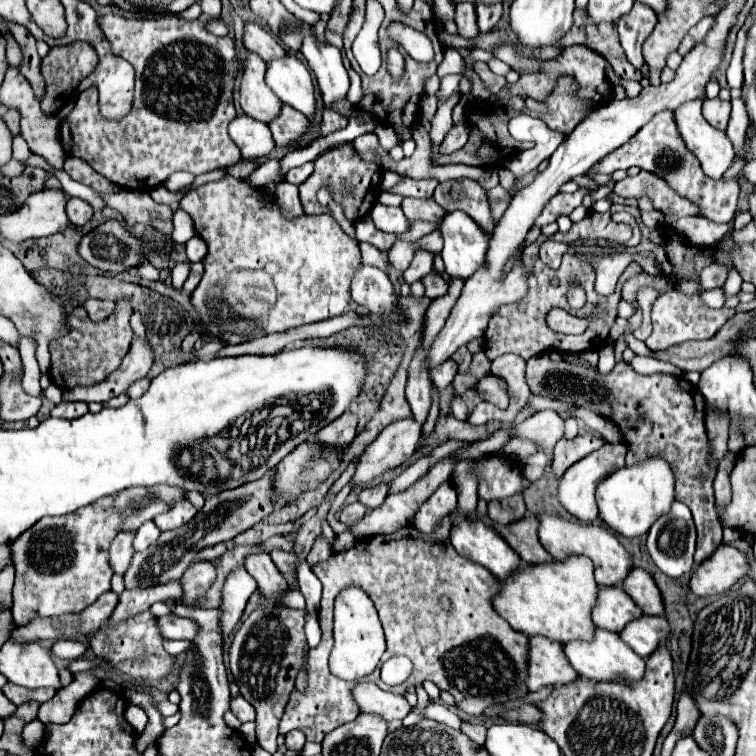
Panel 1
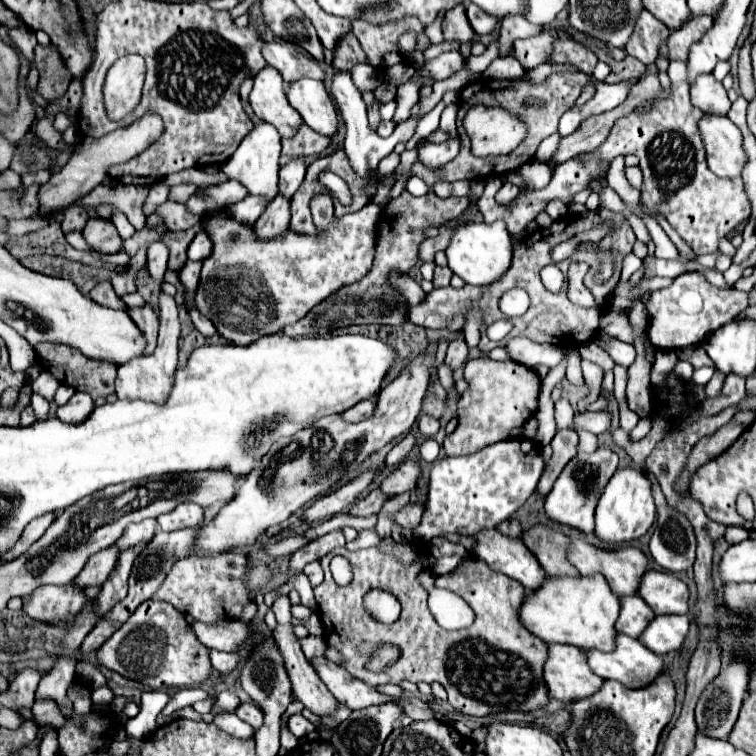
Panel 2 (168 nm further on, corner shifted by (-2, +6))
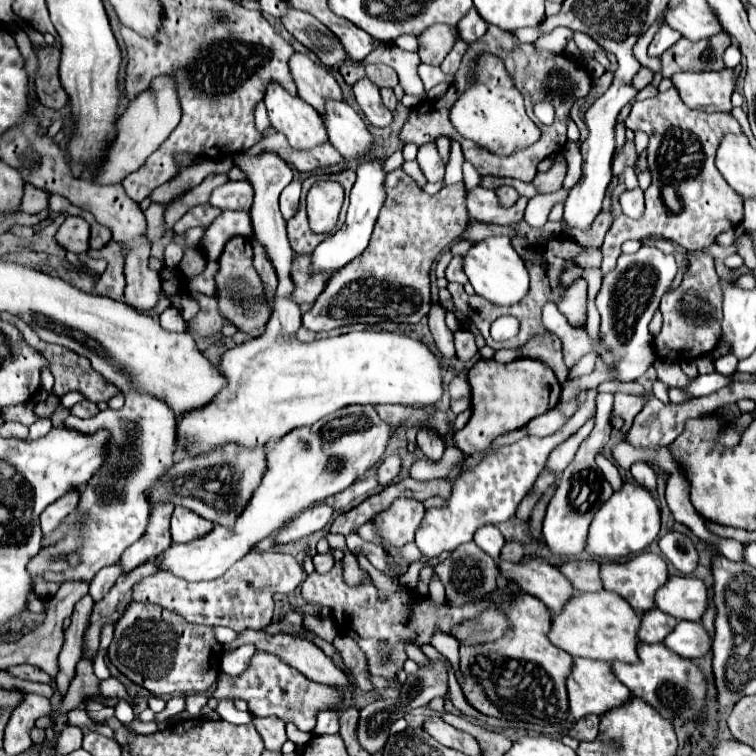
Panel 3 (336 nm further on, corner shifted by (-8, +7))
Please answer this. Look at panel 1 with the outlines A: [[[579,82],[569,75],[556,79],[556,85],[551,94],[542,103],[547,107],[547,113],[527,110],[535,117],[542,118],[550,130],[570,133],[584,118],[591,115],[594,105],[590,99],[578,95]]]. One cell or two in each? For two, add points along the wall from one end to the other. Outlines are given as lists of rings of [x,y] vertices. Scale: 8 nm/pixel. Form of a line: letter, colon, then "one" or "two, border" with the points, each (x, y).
A: one

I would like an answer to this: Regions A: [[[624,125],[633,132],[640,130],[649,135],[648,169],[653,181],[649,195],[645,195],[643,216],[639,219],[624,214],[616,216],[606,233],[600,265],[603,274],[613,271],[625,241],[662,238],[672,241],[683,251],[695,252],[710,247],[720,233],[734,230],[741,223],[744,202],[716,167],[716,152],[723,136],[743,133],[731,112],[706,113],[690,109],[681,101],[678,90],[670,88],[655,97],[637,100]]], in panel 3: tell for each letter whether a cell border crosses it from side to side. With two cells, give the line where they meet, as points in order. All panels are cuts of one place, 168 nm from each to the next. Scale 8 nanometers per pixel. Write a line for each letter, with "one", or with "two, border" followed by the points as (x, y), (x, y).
A: one

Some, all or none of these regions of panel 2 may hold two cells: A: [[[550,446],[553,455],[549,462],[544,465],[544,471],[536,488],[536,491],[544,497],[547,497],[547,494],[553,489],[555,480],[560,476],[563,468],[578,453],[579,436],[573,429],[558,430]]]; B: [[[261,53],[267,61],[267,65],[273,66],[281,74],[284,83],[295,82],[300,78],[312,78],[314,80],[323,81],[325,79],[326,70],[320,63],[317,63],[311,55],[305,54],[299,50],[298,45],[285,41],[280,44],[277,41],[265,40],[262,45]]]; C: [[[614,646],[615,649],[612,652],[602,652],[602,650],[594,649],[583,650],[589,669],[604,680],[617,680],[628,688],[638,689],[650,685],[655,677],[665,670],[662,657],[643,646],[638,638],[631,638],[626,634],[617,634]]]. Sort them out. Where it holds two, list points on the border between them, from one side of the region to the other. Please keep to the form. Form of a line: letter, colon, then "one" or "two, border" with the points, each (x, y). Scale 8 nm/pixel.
A: one
B: one
C: one

